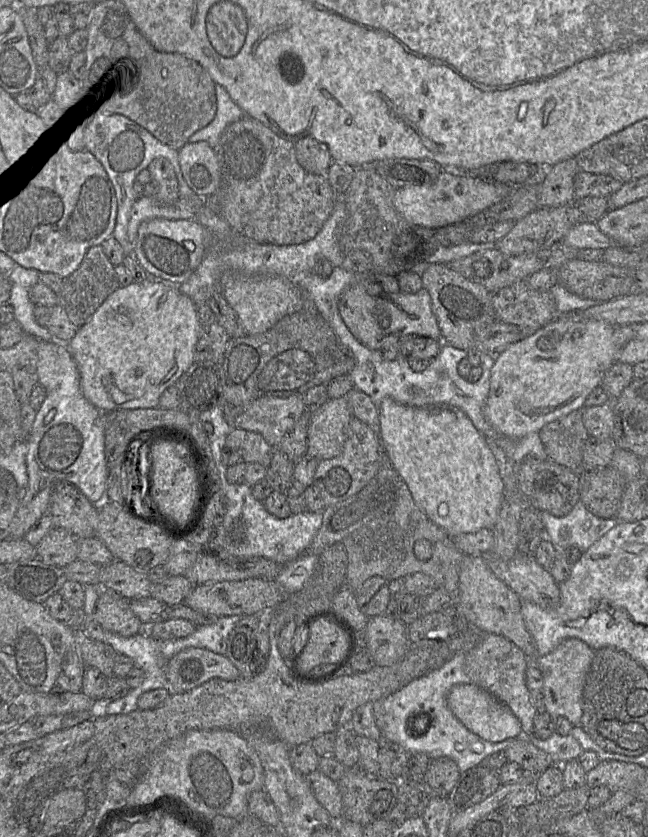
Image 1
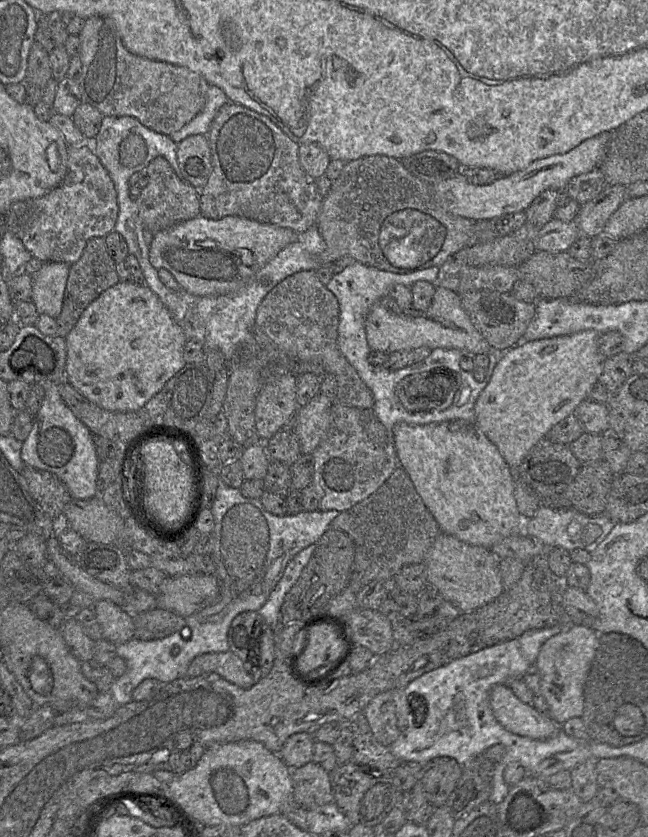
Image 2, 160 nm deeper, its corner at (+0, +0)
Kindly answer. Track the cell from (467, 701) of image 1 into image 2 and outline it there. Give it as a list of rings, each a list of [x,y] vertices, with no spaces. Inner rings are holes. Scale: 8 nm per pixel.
[[[497,684],[490,692],[490,705],[497,721],[508,731],[531,739],[547,739],[557,734],[561,726],[548,714],[541,714],[532,704],[523,703],[507,684]]]

